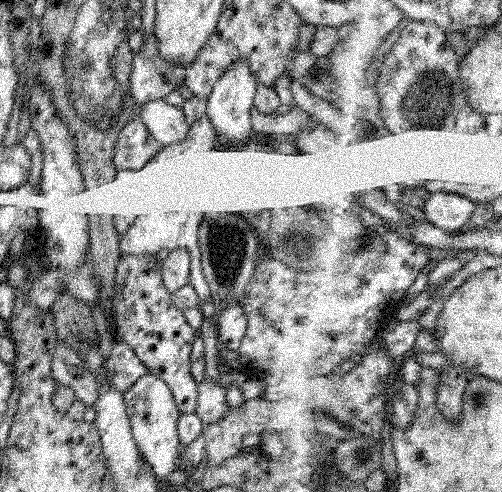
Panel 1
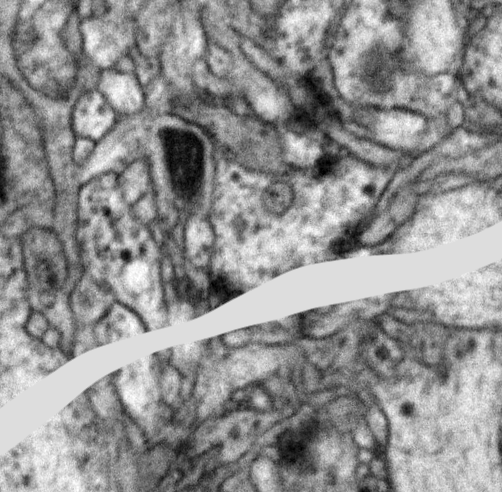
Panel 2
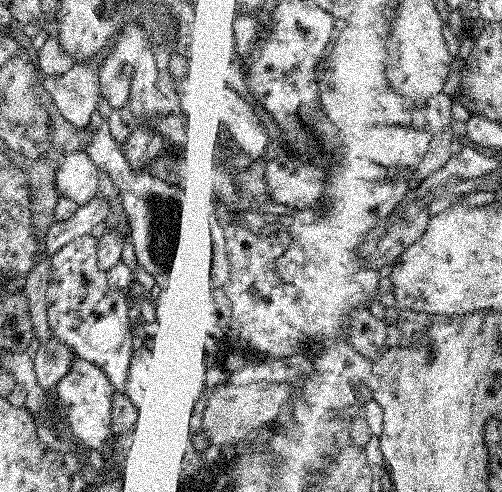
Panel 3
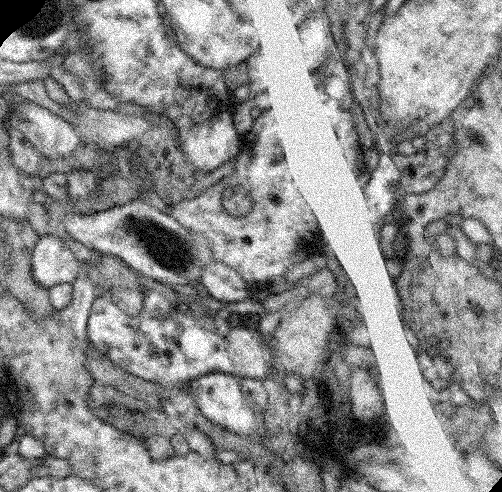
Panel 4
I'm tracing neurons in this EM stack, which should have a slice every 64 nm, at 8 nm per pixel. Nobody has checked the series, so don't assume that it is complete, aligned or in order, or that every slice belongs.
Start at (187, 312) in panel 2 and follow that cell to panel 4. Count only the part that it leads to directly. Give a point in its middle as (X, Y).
(248, 355)

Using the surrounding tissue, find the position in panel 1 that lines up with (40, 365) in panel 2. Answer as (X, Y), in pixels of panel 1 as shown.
(64, 436)

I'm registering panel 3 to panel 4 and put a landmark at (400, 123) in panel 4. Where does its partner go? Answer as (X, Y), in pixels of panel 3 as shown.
(390, 287)

